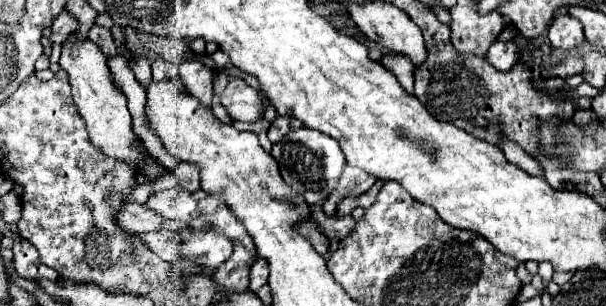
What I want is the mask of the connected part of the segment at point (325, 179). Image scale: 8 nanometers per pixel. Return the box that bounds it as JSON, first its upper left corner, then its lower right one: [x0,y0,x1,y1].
[270,128,346,206]

